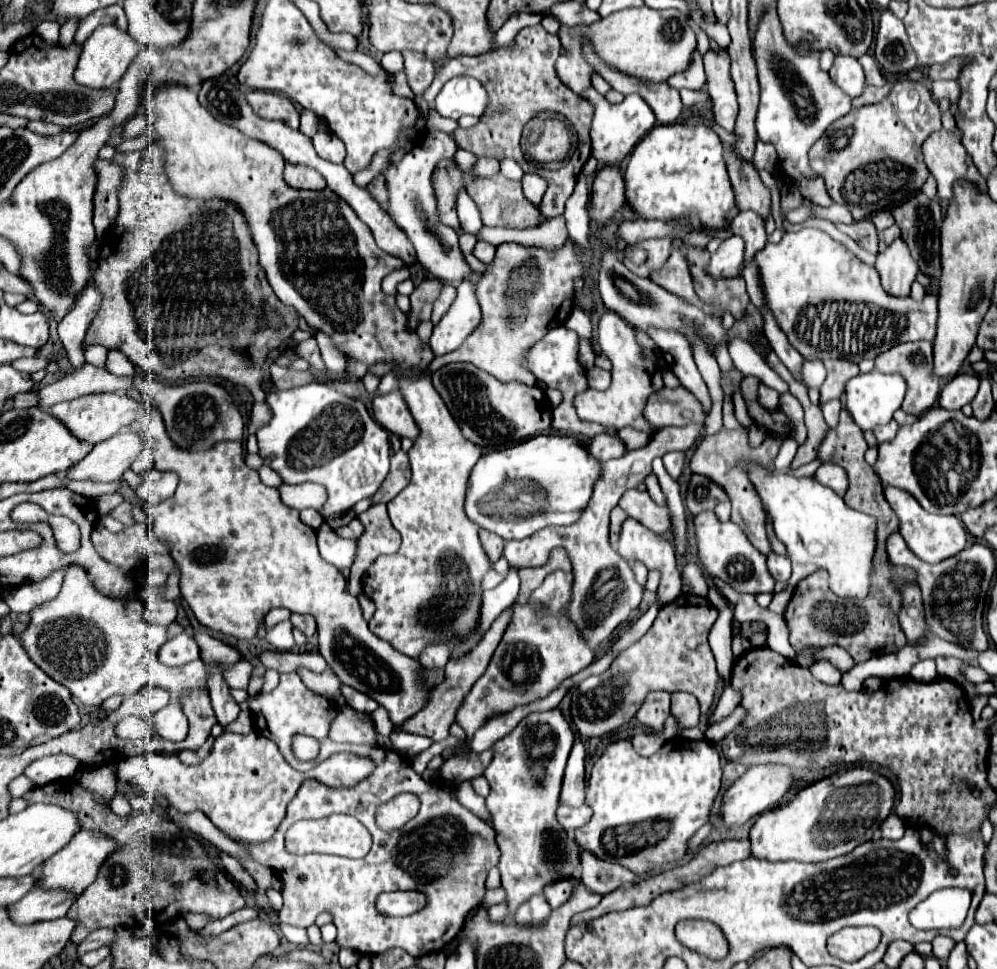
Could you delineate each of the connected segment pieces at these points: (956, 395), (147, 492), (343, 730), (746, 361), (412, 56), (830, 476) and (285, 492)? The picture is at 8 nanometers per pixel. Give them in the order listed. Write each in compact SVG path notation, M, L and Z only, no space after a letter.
M958 374L942 388L938 404L946 410L958 410L974 400L978 392L978 384L980 378L976 374Z
M164 472L162 480L158 484L150 482L150 478L144 476L144 482L136 490L136 494L144 504L154 506L154 504L160 504L162 500L168 500L174 494L176 486L178 486L178 476L174 472Z
M350 706L342 708L332 724L330 738L336 742L352 742L352 744L376 744L374 730L370 722L366 722L368 714L358 714Z
M734 336L730 340L730 356L734 360L734 366L738 372L754 372L754 376L758 376L762 382L770 384L770 388L774 388L776 392L786 392L788 386L786 382L764 362L764 358L760 358L754 348L742 340L740 336Z
M402 52L402 56L404 56L404 72L414 92L414 102L422 102L426 88L434 80L434 64L426 56L418 56L418 52Z
M826 462L826 464L822 464L822 466L816 470L814 478L816 478L820 484L832 488L838 496L844 496L844 494L846 494L848 476L846 476L846 472L844 472L840 466L834 466L834 464L828 464L828 462Z
M306 482L298 486L282 484L278 492L282 502L294 510L314 508L316 512L322 512L322 504L326 504L326 488L322 488L322 484L316 484L316 482Z

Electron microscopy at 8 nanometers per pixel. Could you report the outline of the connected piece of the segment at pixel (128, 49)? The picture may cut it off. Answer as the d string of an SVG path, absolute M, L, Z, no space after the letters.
M104 24L100 28L96 28L94 34L84 42L74 78L76 78L76 82L90 86L90 88L110 88L120 82L120 78L128 70L130 62L138 56L138 52L140 52L138 42L134 38L130 38L128 32L122 32L114 24Z

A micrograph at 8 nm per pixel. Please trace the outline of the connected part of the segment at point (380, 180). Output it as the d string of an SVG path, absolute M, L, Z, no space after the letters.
M378 176L376 180L372 180L366 188L368 188L368 190L372 192L372 196L380 202L380 206L384 206L384 208L386 208L388 198L386 198L386 184L384 184L384 176Z

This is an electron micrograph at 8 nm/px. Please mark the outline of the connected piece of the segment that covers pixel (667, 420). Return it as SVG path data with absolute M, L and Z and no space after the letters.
M662 386L648 398L644 408L644 420L648 420L648 424L657 429L668 426L681 427L694 420L702 422L704 418L706 414L700 402L684 386Z

